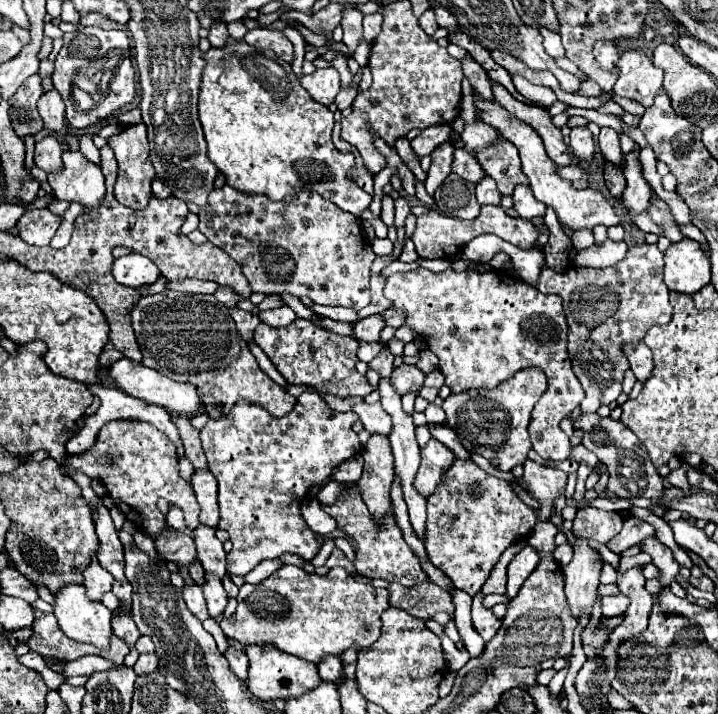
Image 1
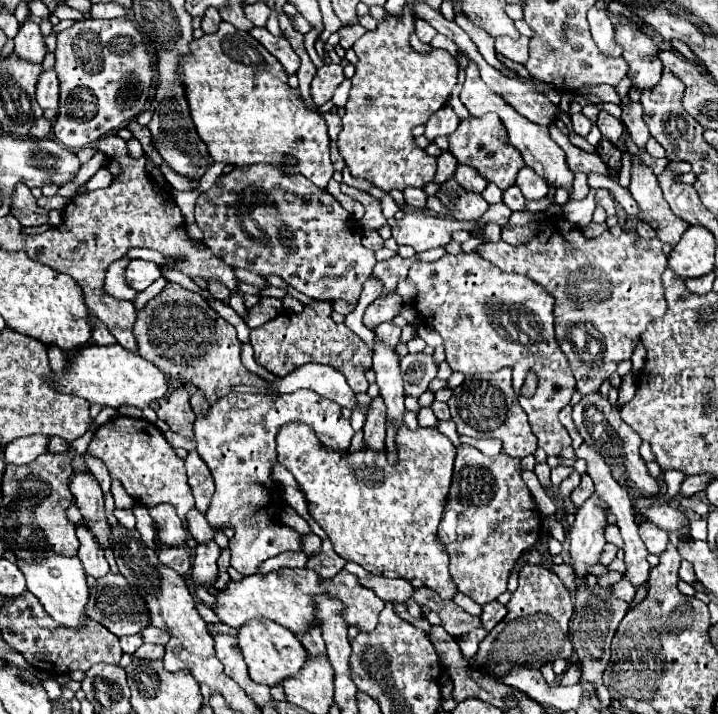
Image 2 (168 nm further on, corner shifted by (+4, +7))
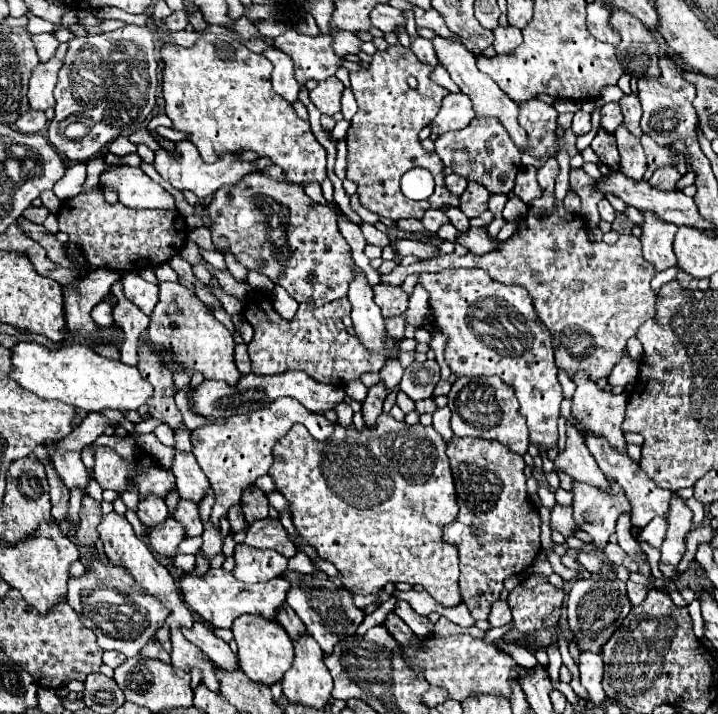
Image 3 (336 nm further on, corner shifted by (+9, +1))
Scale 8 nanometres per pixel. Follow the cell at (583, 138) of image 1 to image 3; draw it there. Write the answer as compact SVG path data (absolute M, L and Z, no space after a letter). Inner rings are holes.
M576 111L574 113L574 121L572 121L572 131L580 137L586 135L590 131L590 113L584 111Z

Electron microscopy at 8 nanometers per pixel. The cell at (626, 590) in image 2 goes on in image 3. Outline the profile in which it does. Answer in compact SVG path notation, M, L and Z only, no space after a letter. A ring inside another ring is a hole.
M628 581L628 583L626 583L626 591L628 591L628 599L630 599L630 603L632 603L632 605L640 605L640 603L644 601L646 593L648 593L648 589L646 589L646 587L636 585L636 583L632 583L632 581Z

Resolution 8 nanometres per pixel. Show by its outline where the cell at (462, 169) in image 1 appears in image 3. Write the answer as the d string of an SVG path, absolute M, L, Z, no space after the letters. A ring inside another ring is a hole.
M470 181L466 191L460 195L460 211L470 219L478 217L486 209L488 197L490 197L490 191L486 191L486 187Z

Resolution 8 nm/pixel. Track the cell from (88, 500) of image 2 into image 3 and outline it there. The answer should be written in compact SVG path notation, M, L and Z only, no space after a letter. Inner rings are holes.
M66 451L66 453L58 453L58 455L52 455L52 463L62 479L62 483L68 487L68 489L80 489L82 495L86 495L86 485L90 481L90 475L88 475L88 469L84 467L82 459L80 459L80 453L72 453L72 451Z

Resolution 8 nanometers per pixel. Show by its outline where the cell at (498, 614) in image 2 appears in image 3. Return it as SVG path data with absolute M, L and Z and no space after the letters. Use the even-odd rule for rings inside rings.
M496 601L496 603L492 605L490 617L488 617L490 627L504 627L504 625L510 623L510 619L512 619L512 615L510 615L508 603L506 603L506 601Z

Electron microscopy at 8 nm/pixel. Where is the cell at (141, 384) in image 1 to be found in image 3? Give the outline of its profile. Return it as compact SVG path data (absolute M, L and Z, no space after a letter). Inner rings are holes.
M18 343L12 347L12 363L12 379L16 379L24 389L42 399L56 399L84 411L134 411L154 395L154 387L142 379L138 367L126 365L118 359L108 359L92 347L80 343L62 345L56 349L48 349L38 343Z

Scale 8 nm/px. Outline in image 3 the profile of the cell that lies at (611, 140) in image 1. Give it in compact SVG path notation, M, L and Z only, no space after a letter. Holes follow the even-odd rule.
M606 103L602 107L602 119L600 119L600 127L608 133L614 133L622 123L622 111L618 107L618 103Z

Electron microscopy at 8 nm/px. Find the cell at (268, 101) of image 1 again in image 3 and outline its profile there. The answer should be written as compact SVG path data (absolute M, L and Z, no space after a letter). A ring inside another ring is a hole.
M202 33L200 39L184 49L178 45L162 45L162 59L164 59L164 101L166 101L166 115L172 119L174 129L188 133L190 141L198 147L200 157L206 163L214 163L224 153L238 153L250 149L258 153L258 157L268 157L274 165L284 169L286 181L304 185L326 179L326 149L314 137L310 123L300 119L290 103L274 93L270 83L272 63L258 53L246 49L240 41L228 39L224 35Z

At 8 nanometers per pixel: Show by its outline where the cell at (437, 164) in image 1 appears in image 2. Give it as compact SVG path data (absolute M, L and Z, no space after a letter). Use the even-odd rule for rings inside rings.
M443 153L443 155L437 159L437 173L435 173L435 183L449 181L449 179L455 175L455 169L457 169L457 161L455 161L455 159L451 159L447 153Z

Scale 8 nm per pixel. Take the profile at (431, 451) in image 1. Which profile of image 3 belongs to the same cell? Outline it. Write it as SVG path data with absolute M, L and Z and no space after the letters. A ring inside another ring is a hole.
M382 413L378 417L378 425L376 429L364 429L362 433L358 433L354 427L352 429L344 429L340 425L336 425L336 431L332 435L332 439L324 443L318 443L304 425L294 425L282 439L276 441L274 449L274 463L268 471L268 475L274 479L276 489L290 501L290 515L292 521L298 529L298 533L312 545L316 547L318 555L326 561L330 561L342 575L342 583L346 589L354 591L354 593L376 593L378 589L382 589L386 583L398 583L398 581L406 581L410 585L422 585L440 605L444 607L456 607L460 603L460 591L458 591L458 551L456 547L448 545L442 541L442 529L444 525L452 523L458 515L458 505L456 505L456 489L454 489L454 481L452 481L452 473L450 473L450 463L448 463L448 455L446 455L446 443L442 439L442 435L434 429L434 427L424 427L424 425L406 425L406 423L398 423L394 417Z

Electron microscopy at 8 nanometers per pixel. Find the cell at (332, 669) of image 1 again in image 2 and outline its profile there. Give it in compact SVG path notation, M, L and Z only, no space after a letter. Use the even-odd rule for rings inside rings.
M311 629L311 633L303 633L303 637L299 641L307 649L307 653L311 653L311 655L323 655L325 653L325 643L323 643L323 637L321 637L321 629Z

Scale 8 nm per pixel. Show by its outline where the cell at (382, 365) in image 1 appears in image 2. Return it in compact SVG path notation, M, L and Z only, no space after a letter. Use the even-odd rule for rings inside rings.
M389 321L389 323L383 323L383 325L377 327L377 335L387 345L393 345L395 347L399 343L399 339L401 339L401 327L397 327L397 325L393 325L393 321Z

